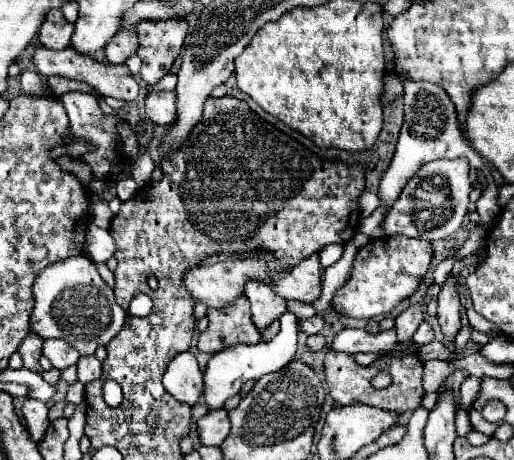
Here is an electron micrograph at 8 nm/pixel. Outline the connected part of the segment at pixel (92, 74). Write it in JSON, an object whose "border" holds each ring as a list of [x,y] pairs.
{"border":[[[45,46],[35,48],[33,64],[35,64],[37,72],[43,74],[43,76],[47,76],[47,78],[49,78],[49,76],[65,76],[65,78],[71,78],[71,80],[83,80],[83,82],[87,82],[89,86],[93,86],[99,94],[109,94],[109,96],[113,96],[113,98],[117,98],[117,100],[123,100],[123,102],[133,102],[133,100],[137,100],[139,86],[137,86],[133,74],[131,74],[125,64],[101,64],[101,62],[93,60],[93,58],[87,56],[87,54],[79,54],[79,52],[73,50],[73,48],[49,50],[49,48],[45,48]]]}

